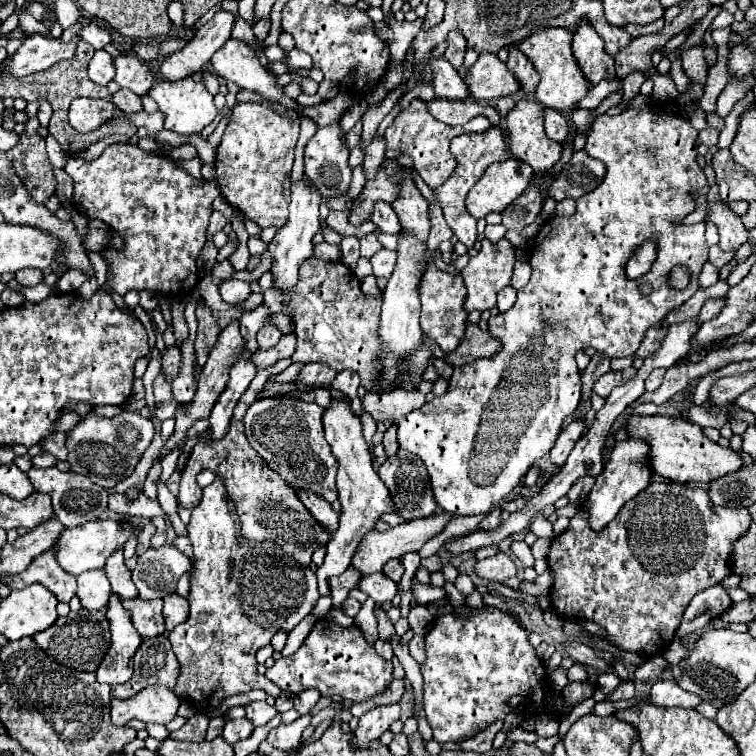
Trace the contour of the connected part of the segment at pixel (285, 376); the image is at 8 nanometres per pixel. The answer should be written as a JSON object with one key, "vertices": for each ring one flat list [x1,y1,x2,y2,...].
{"vertices":[[292,363,288,369,284,369,284,371,280,371,280,373,276,373,276,375,272,375,272,377,268,377,268,381,278,381,278,383,290,383,296,375,298,375,298,371,302,369,302,365,298,365,298,363]]}

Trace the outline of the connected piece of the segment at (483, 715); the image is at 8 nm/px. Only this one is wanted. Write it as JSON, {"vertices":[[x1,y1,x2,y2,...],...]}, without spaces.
{"vertices":[[466,605,464,609,468,611,466,617,458,615,456,609,438,617,424,637,426,661,420,665,424,677,424,711,438,743,472,737,496,719,504,719,510,713,510,707,506,705,510,695,524,695,528,709,544,709,544,693,548,687,544,681,546,669,536,657,534,647,528,643,528,633,518,623,518,619,502,609,488,605,480,609]]}

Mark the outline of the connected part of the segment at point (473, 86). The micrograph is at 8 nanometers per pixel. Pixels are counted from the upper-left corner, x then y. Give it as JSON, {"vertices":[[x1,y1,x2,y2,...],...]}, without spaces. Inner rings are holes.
{"vertices":[[482,53,478,61,470,67,470,75,466,77,466,85,470,89,472,99,478,103,496,101,500,97,508,97,520,91,520,81,514,73,498,59,498,55],[486,93,506,93,506,95,486,95]]}

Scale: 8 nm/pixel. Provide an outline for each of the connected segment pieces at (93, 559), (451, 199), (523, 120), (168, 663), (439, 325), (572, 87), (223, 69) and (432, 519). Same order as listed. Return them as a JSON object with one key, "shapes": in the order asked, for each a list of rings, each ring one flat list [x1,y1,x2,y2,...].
{"shapes":[[[112,515,108,519,94,519,94,521,88,521,86,525,66,529,56,543,56,549,58,549,56,557,58,557,58,563,62,565,62,569,72,575,80,575,88,569,102,569,106,565,106,559,112,553,122,549,128,539,132,539,132,537,138,539,140,533,142,533,142,527,134,525,134,521,130,517]],[[490,127,484,133,468,133,468,135,458,135,454,137,450,151,454,153,454,157,458,157,458,169,454,169,454,173,448,177,448,181,444,185,440,185,434,195,440,201,440,207,444,211,446,223,450,225,452,233,468,247,472,249,476,243,476,219,466,211,464,207,464,199,468,195,468,191,472,189,472,185,482,177,482,173,486,171,486,167,490,167,494,161,506,161,510,157,508,149,506,149,506,139,502,137,502,129,500,127]],[[520,99,516,101,514,109,508,111,506,115,506,137,508,137,508,147,510,147,510,153,528,163,534,171,550,171,552,165,560,159,562,155,562,145,548,139,548,135,544,133,544,107,536,101,528,101,528,99]],[[156,635,142,639,142,645,136,649,134,655,134,675,128,683,118,685,112,689,112,697,128,699,146,685,166,685,174,689,180,675,178,659,170,647,166,635]],[[428,267,420,279,418,285,418,295,422,301,422,315,420,315,420,325,428,337,432,337,444,353,450,353,458,347,458,341,462,339,464,333,464,323,466,323,466,311,462,309,462,277,452,275,448,271,442,271,438,267]],[[564,27,542,29,542,31,532,33,530,37,526,37,518,47,534,63,536,71,540,73,540,83,534,91,534,97,544,107,556,109,564,115,572,113,578,107,578,101,582,97,586,97,586,93,590,91,590,81,580,71,578,61,574,59,574,53,572,53,572,33]],[[228,39,228,41,224,43,224,47,218,49,218,53,214,53,214,57,212,57,212,67,214,67,214,71,216,71,218,77,236,83,240,89,248,89,248,91,260,93,264,99,276,101,276,103,284,105,286,109,294,109,294,111,296,111,296,109,298,109,296,99,284,97,282,87,278,87,276,81,274,81,274,77,268,75,266,69,260,65,258,55,262,53,262,49,264,49,264,43,262,43,260,39,254,39,254,43,246,43,246,41,240,41,240,39]],[[440,511,436,515,430,515,430,517,422,517,422,519,414,519,414,521,406,521,398,527,392,527,384,533,378,533,378,531,372,531,372,533,366,533,366,537,362,539,362,543,358,545,354,557,352,557,352,565,358,567,364,575,370,575,370,573,376,573,376,571,382,571,384,563,394,559,394,557,400,557,408,551,420,551,420,547,432,539,434,535,438,535,452,519,454,515,446,513,446,511]]]}

